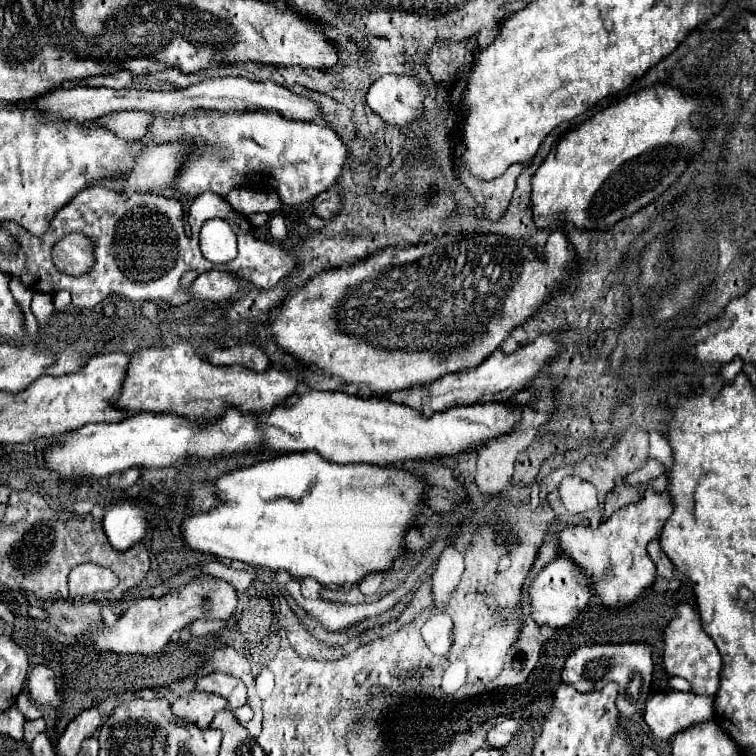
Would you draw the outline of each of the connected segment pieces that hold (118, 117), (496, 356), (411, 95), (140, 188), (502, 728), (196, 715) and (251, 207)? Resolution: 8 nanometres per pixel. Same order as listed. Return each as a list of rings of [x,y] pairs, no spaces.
[[[121,111],[115,115],[99,117],[97,121],[103,127],[115,131],[115,135],[123,139],[141,139],[145,135],[149,119],[151,119],[151,113],[145,113],[145,111]]]
[[[541,335],[537,337],[531,345],[525,345],[521,349],[517,349],[511,355],[503,355],[499,349],[487,359],[483,361],[481,367],[465,371],[465,373],[451,373],[451,375],[443,375],[441,379],[433,381],[427,387],[429,393],[429,401],[423,403],[423,407],[419,409],[423,417],[431,417],[435,413],[453,409],[453,407],[463,407],[463,405],[477,405],[477,403],[499,403],[499,401],[507,401],[509,397],[513,397],[517,391],[525,389],[527,385],[533,383],[535,377],[541,375],[541,367],[551,361],[557,353],[557,343],[553,341],[553,337],[549,335]]]
[[[383,75],[371,85],[367,103],[387,123],[403,127],[421,115],[425,95],[427,89],[417,77]]]
[[[153,145],[137,155],[131,175],[123,181],[125,193],[163,193],[171,187],[183,163],[183,145]]]
[[[508,718],[502,723],[494,725],[487,733],[489,747],[504,748],[519,731],[521,719]]]
[[[193,691],[193,693],[179,697],[173,703],[173,713],[181,719],[185,717],[193,721],[201,729],[207,729],[213,715],[225,707],[227,707],[227,701],[223,697],[215,693],[205,693],[205,691]]]
[[[235,187],[227,193],[227,203],[231,205],[233,211],[241,213],[243,217],[249,217],[251,213],[273,213],[279,209],[283,203],[277,199],[275,193],[265,193],[265,191],[249,191],[243,187]]]

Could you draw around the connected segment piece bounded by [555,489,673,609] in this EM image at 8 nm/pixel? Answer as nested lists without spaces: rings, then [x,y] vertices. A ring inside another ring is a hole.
[[[647,489],[647,495],[633,505],[615,511],[607,521],[597,527],[591,525],[567,525],[555,539],[559,545],[559,555],[571,559],[575,567],[587,577],[589,591],[599,605],[607,609],[623,609],[635,603],[643,591],[655,581],[655,565],[647,555],[647,543],[653,541],[665,519],[671,515],[669,493],[655,495]]]

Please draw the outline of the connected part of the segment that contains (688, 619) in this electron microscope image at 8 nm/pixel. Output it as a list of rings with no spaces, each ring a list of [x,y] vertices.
[[[679,605],[677,615],[665,627],[665,669],[671,675],[679,675],[687,679],[693,685],[693,693],[699,693],[699,695],[717,693],[721,671],[723,671],[723,659],[715,643],[707,637],[707,633],[703,633],[699,615],[689,605]]]

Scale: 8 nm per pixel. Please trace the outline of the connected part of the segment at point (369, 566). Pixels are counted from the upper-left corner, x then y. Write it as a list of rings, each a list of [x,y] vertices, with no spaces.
[[[311,451],[311,453],[279,455],[279,457],[273,457],[273,459],[257,461],[251,467],[229,471],[229,473],[221,475],[219,479],[215,479],[213,487],[215,487],[215,505],[209,511],[205,511],[205,513],[187,511],[187,517],[179,525],[179,537],[193,551],[211,553],[215,557],[225,557],[225,559],[237,559],[237,561],[243,561],[247,565],[263,567],[263,569],[271,569],[271,571],[285,569],[285,571],[289,571],[297,579],[313,577],[313,579],[317,579],[325,587],[335,587],[335,585],[343,585],[343,583],[357,583],[367,573],[387,571],[393,565],[395,557],[403,553],[403,537],[405,537],[407,529],[413,525],[413,521],[417,517],[417,503],[423,501],[423,487],[425,487],[425,483],[419,477],[415,477],[411,473],[405,473],[401,469],[377,467],[377,465],[337,465],[337,463],[325,461],[323,457],[319,457],[319,455],[315,455]]]

